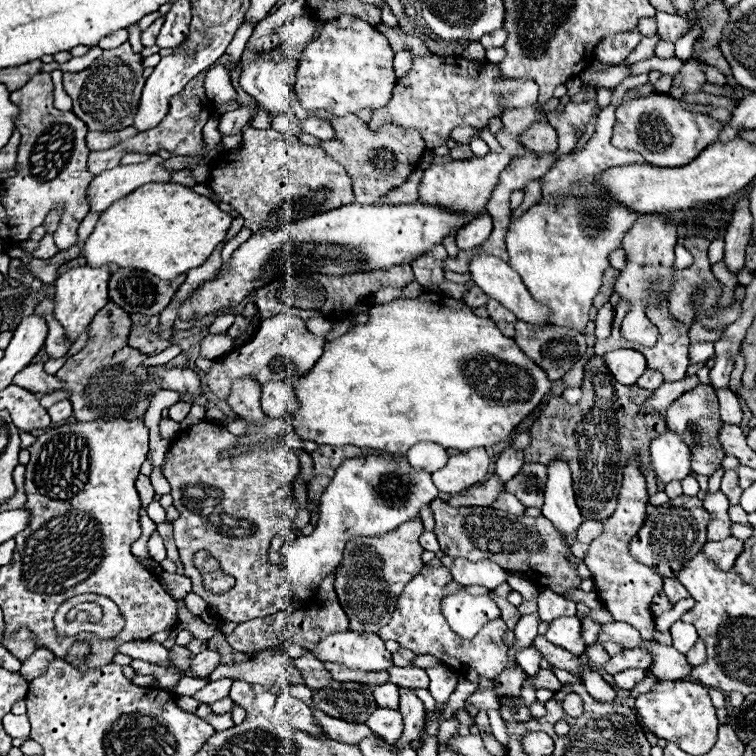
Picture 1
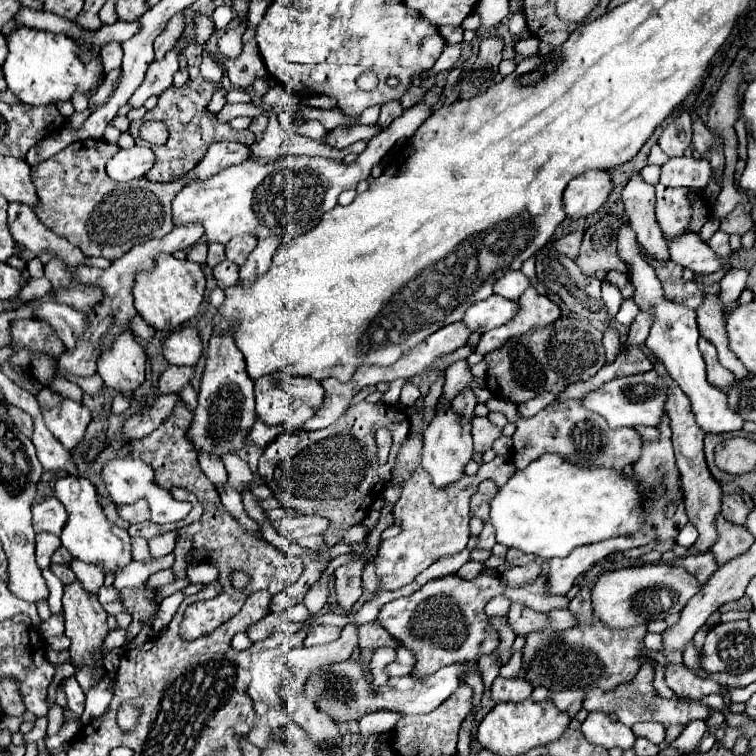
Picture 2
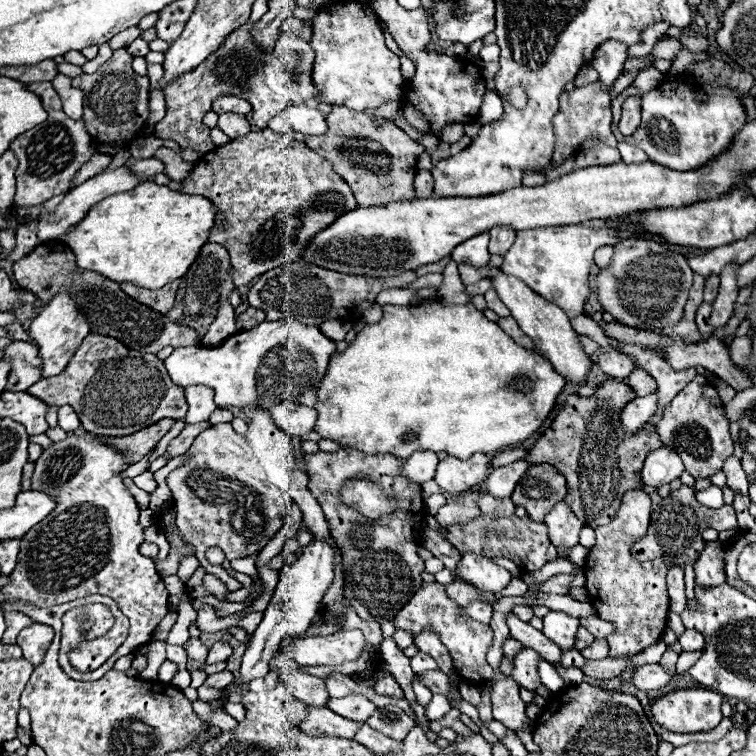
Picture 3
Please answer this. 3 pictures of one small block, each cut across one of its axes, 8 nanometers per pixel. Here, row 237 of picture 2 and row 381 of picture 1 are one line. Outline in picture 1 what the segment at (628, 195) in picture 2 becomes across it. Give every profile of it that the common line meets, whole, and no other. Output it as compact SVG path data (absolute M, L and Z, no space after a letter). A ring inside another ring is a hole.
M646 370L640 378L638 378L638 382L636 382L640 388L644 388L644 390L650 390L650 392L654 392L656 388L660 388L662 384L664 384L664 378L662 378L662 374L658 374L656 370Z

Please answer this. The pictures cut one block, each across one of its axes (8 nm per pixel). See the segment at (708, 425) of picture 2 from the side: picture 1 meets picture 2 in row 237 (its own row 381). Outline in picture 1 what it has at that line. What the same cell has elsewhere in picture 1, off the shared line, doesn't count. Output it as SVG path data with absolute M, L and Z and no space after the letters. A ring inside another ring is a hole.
M618 348L604 354L604 362L614 378L624 386L632 386L646 370L646 360L642 358L642 354L630 348Z

